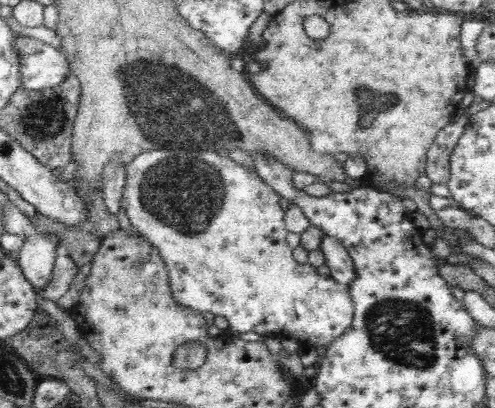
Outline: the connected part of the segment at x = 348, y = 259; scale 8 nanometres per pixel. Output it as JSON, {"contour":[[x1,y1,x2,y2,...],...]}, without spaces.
{"contour":[[325,236,320,250,324,253,325,264,330,270,329,274,335,281,350,285,356,280,353,258,339,240]]}

